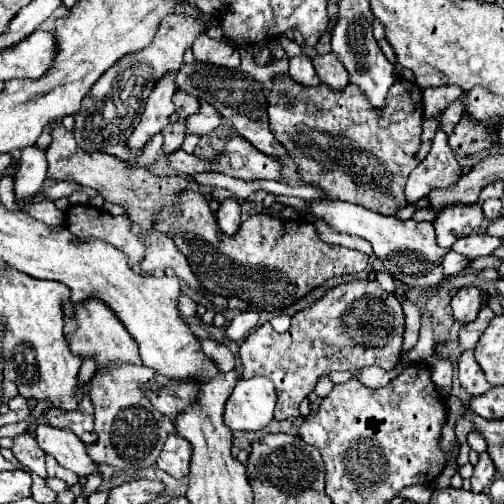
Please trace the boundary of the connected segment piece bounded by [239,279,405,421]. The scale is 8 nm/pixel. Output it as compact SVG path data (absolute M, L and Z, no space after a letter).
M351 281L351 283L343 283L343 285L337 285L337 287L331 287L323 293L321 299L317 299L311 307L299 311L293 315L291 319L291 327L285 331L285 333L275 333L275 329L269 325L269 323L263 323L261 327L257 327L253 333L249 333L243 343L241 343L241 349L239 349L239 355L241 355L241 363L243 363L243 377L253 377L253 375L265 375L267 379L273 381L275 385L275 391L277 391L277 407L275 407L275 419L277 421L283 421L287 417L299 417L299 403L315 389L315 383L319 379L319 375L323 373L329 373L333 369L337 371L361 371L363 367L371 367L371 365L377 365L385 371L393 371L399 361L401 361L401 351L403 351L403 331L405 331L405 315L403 315L403 307L401 303L397 301L397 297L393 293L387 293L381 289L381 285L377 281Z

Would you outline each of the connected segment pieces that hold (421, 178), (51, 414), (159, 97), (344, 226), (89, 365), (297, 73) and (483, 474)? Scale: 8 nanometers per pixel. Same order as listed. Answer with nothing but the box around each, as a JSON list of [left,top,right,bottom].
[[405,129,461,203],[37,385,97,443],[127,71,177,149],[307,199,447,287],[78,358,96,385],[289,53,319,85],[471,453,495,493]]

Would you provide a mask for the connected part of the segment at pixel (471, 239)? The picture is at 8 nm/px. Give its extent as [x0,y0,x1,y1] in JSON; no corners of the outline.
[453,233,501,257]

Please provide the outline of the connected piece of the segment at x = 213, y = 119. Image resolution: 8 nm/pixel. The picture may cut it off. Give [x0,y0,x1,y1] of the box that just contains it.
[186,101,221,136]

